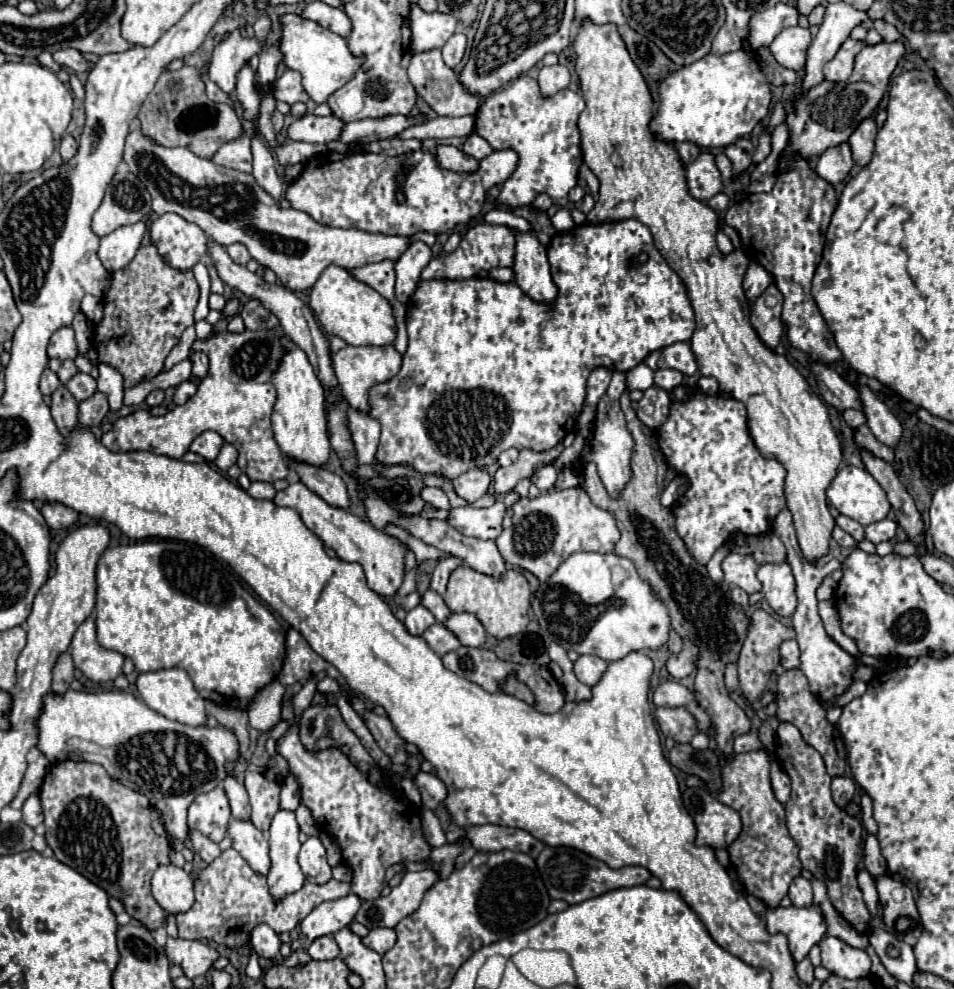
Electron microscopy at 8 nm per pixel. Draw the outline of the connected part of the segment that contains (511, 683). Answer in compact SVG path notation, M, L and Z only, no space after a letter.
M514 674L506 680L506 684L502 686L502 692L512 694L512 696L516 696L516 698L520 698L520 700L528 702L528 704L534 704L534 696L532 696L532 692L528 690L528 686L526 686L526 684L522 684L522 682L518 682Z

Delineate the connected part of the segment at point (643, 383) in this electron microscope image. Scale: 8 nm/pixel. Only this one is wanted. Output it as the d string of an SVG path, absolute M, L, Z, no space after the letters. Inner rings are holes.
M638 364L626 372L626 390L648 390L652 384L654 370L650 370L646 364Z

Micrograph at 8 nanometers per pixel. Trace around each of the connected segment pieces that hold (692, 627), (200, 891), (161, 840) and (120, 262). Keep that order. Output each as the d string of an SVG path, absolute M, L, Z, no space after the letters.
M628 392L622 394L620 406L626 414L628 428L636 442L634 460L632 460L634 478L622 490L622 500L610 500L610 496L606 496L606 488L602 488L602 482L598 480L598 472L594 464L590 462L586 464L586 470L580 474L580 486L584 486L586 494L598 508L614 516L616 526L620 530L620 540L616 542L614 552L634 562L640 578L646 580L652 586L652 590L658 594L658 598L666 604L672 630L676 630L684 640L690 640L698 648L698 658L694 662L696 664L694 696L712 718L712 724L716 730L714 738L718 742L718 748L730 756L734 738L750 732L750 720L738 708L738 704L728 696L722 678L724 678L726 664L736 662L740 656L742 644L750 628L750 618L736 602L732 604L730 590L724 582L716 586L710 580L710 576L706 574L706 568L698 566L698 562L690 556L684 542L676 534L672 508L664 508L660 504L660 494L664 490L664 476L668 470L666 458L656 442L654 432L648 430L636 418Z
M234 848L224 850L222 856L212 864L208 864L206 868L194 868L194 870L198 874L194 882L196 902L188 912L176 916L178 936L188 940L214 940L228 948L246 946L250 932L258 924L268 924L278 934L290 932L318 904L326 900L338 900L350 894L350 882L338 882L338 880L330 880L326 884L306 882L298 892L288 894L276 902L268 890L266 878L258 876Z
M64 760L50 768L40 788L40 800L44 808L44 824L46 824L46 842L54 850L54 856L86 876L90 882L98 884L108 892L108 896L118 898L126 912L140 920L148 930L164 926L166 912L156 904L150 894L150 878L154 870L162 864L170 864L170 840L166 830L162 828L158 810L150 806L146 796L114 782L108 772L98 764Z
M148 218L130 226L120 226L118 230L114 230L112 234L100 240L98 256L108 272L114 272L130 264L130 260L136 256L136 250L140 248L140 242L148 230L146 224L148 224Z

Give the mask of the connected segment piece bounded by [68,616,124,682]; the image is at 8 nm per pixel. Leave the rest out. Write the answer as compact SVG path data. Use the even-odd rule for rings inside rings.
M92 616L78 626L68 652L74 658L74 666L94 682L108 682L122 674L124 656L120 652L106 650L98 644Z

